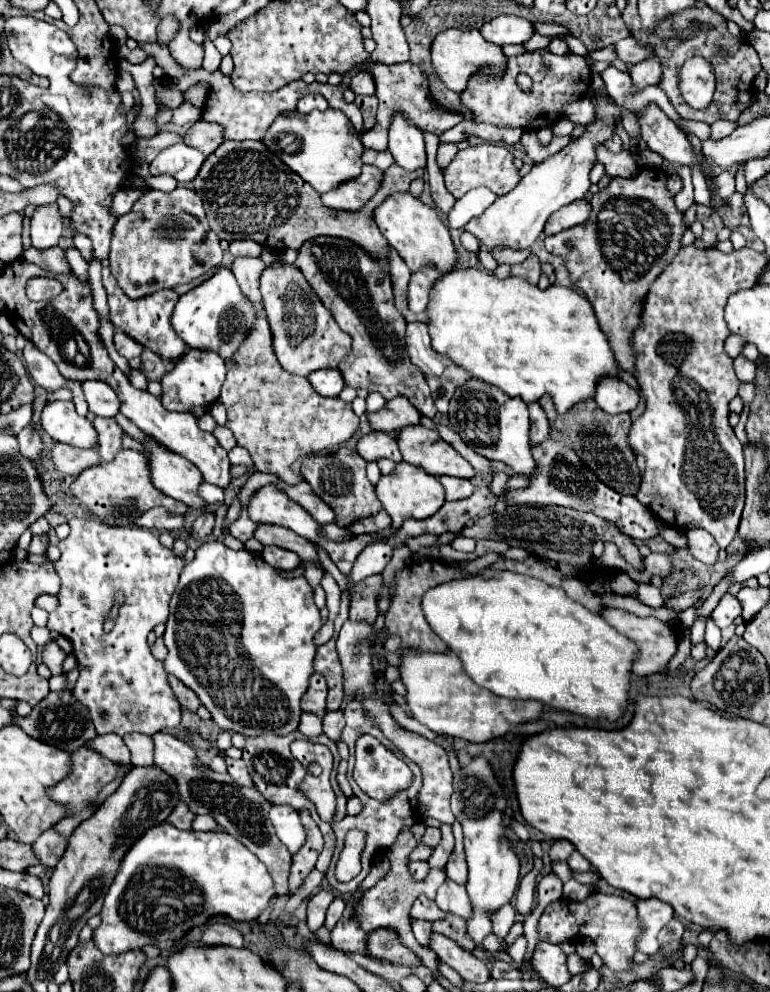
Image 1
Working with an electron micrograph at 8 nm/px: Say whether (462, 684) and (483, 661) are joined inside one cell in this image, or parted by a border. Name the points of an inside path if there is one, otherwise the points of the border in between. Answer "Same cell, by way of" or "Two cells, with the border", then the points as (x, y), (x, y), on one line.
Two cells, with the border (450, 651), (459, 656), (463, 663), (464, 671), (480, 687), (487, 688), (488, 691), (493, 692), (497, 696), (502, 696), (504, 699), (522, 700)

